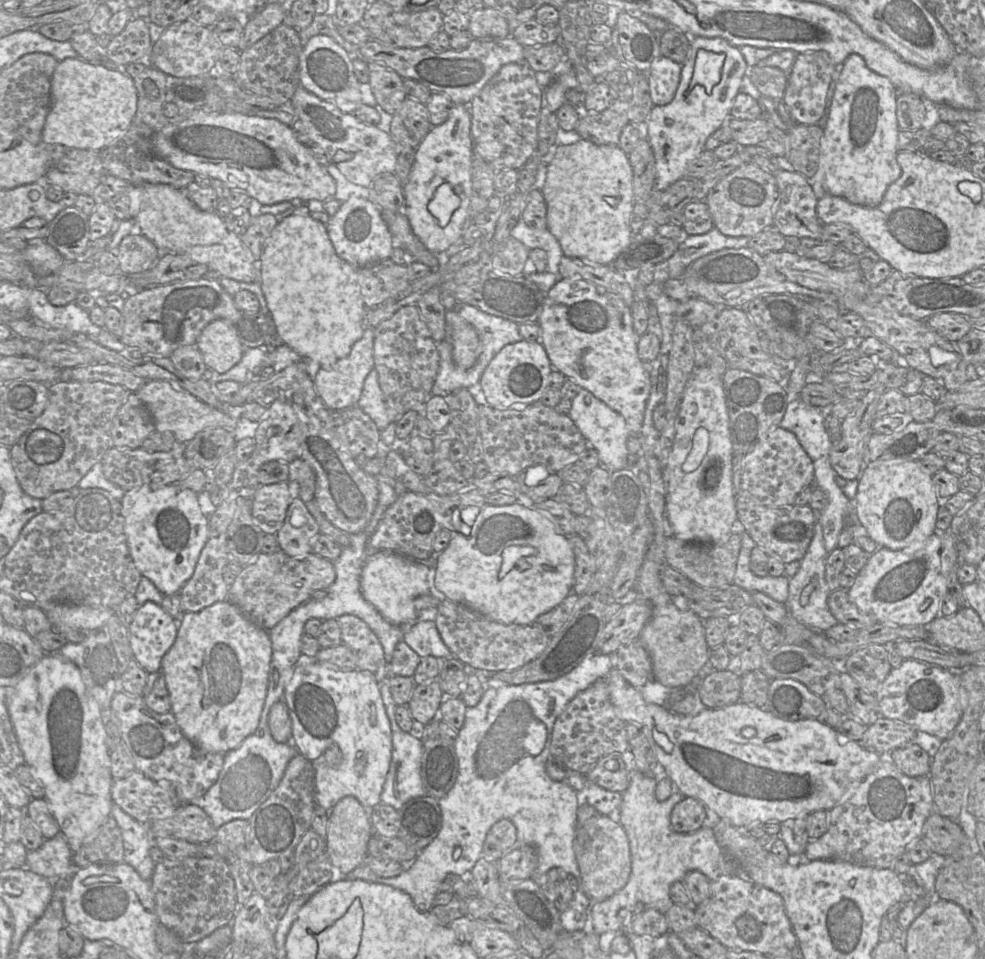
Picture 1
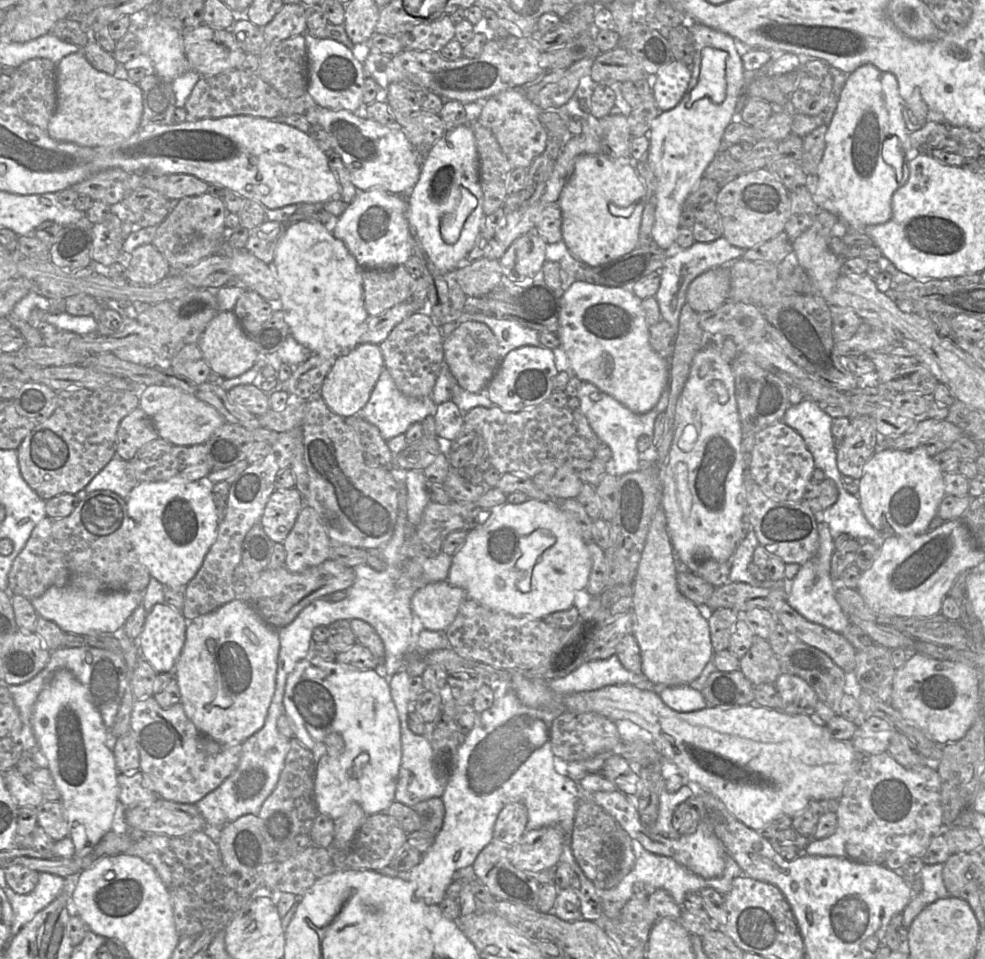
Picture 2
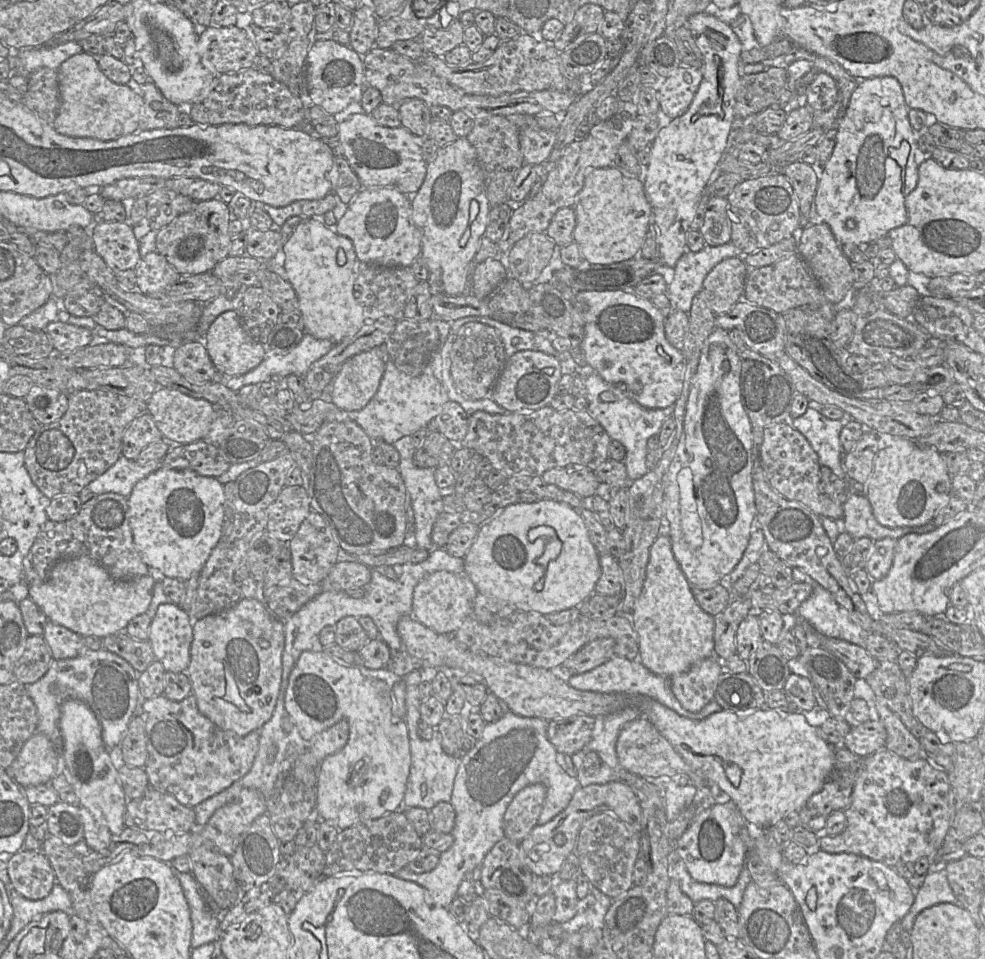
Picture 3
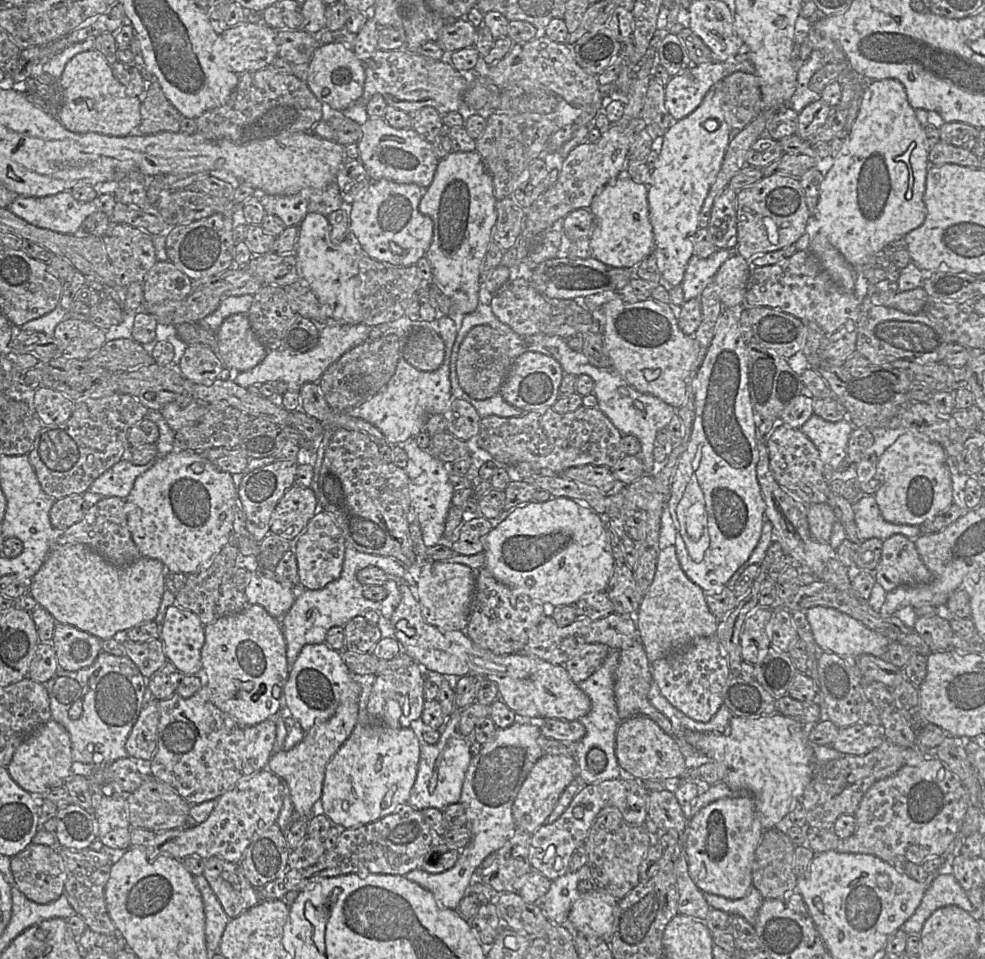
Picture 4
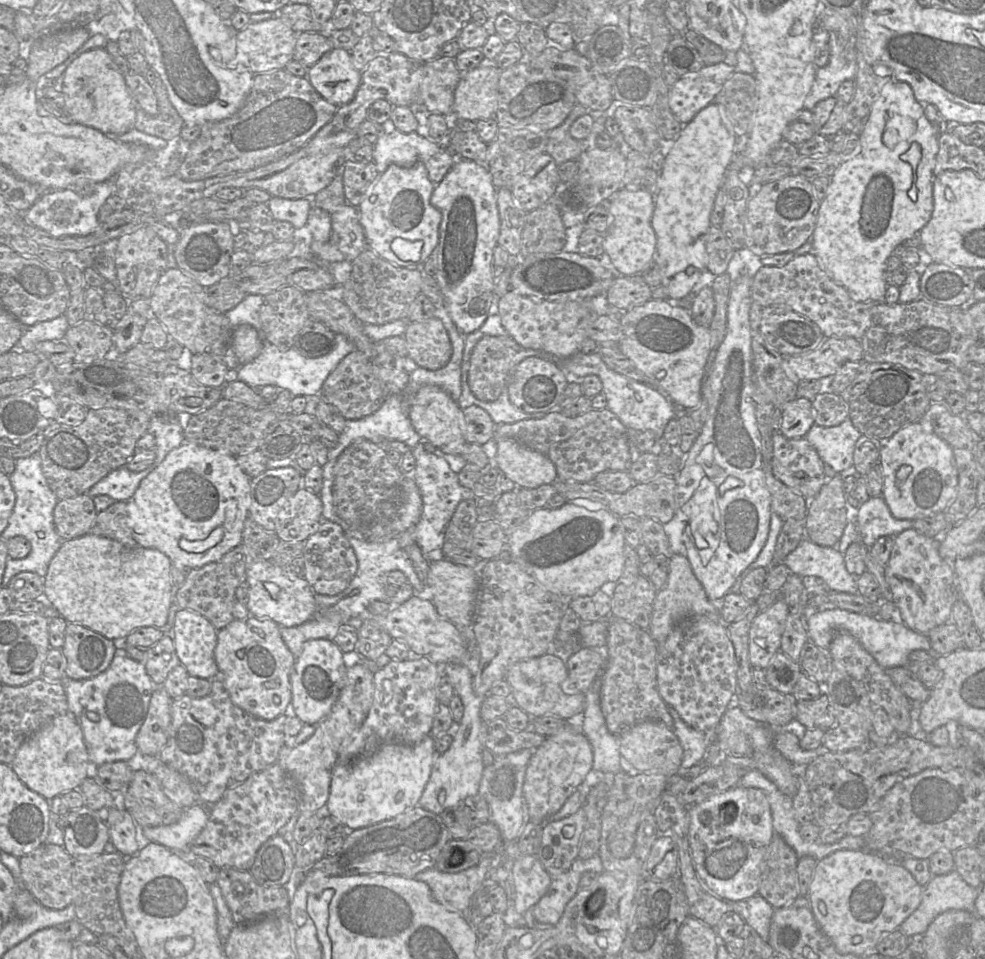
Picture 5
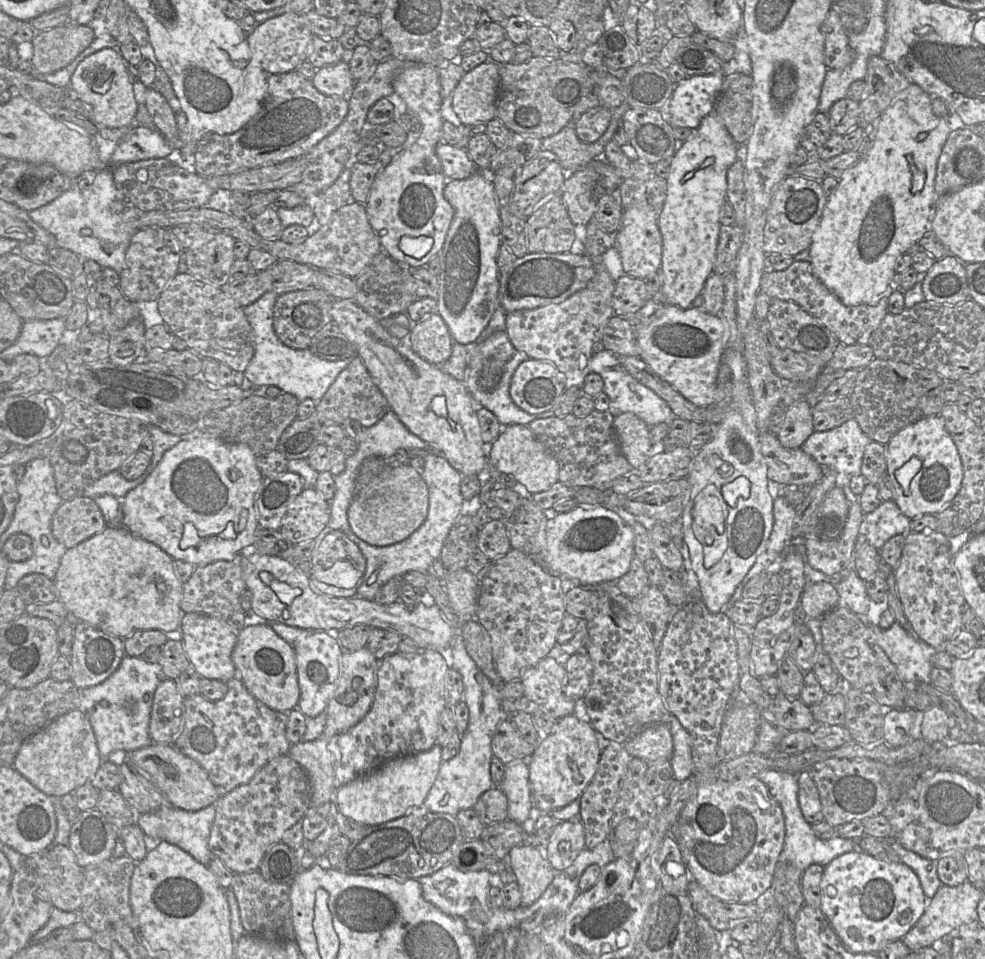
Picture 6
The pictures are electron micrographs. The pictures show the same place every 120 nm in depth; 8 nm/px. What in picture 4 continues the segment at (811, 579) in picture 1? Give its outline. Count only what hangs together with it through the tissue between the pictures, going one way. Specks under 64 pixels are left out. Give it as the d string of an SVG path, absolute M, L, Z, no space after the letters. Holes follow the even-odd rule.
M825 606L811 607L805 610L805 614L820 651L832 652L845 658L856 658L862 654L870 654L885 659L885 653L891 640L869 629L848 614Z

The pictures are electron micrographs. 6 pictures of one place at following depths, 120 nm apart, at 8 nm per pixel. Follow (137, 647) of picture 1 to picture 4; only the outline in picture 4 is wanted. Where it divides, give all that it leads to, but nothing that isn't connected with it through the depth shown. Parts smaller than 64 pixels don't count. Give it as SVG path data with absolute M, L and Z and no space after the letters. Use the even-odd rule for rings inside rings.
M177 605L168 607L159 627L159 639L168 661L180 673L202 673L201 649L205 643L205 633L197 615Z

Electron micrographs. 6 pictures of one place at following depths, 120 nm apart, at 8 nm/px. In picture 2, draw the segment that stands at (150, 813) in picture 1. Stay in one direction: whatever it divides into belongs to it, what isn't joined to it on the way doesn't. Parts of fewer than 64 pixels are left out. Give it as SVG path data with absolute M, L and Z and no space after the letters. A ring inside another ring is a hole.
M140 770L131 773L118 771L117 782L118 800L126 808L149 805L159 797L152 790L143 786L143 775Z

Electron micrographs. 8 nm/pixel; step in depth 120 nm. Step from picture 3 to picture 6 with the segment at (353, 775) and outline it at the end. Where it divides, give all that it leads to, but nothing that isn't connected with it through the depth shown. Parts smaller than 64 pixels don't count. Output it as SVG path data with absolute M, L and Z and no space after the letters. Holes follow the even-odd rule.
M313 631L298 638L292 645L296 655L297 676L300 699L297 705L307 718L315 718L326 711L328 703L337 687L342 666L343 648L338 640L325 631ZM437 743L427 751L391 758L337 788L333 801L339 813L352 821L362 825L383 824L423 805L441 763L441 746Z

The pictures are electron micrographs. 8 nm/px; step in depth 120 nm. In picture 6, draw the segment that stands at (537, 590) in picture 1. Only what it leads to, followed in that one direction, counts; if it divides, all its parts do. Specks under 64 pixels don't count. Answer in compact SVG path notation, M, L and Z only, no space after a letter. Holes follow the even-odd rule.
M576 506L568 512L549 513L545 561L552 574L583 587L598 587L622 577L629 570L634 555L633 527L611 507Z

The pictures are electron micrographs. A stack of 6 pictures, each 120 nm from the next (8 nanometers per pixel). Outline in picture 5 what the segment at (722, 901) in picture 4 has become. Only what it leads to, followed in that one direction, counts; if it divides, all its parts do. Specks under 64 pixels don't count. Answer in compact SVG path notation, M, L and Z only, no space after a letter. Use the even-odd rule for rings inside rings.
M760 894L731 903L732 912L741 916L746 925L767 942L774 908Z

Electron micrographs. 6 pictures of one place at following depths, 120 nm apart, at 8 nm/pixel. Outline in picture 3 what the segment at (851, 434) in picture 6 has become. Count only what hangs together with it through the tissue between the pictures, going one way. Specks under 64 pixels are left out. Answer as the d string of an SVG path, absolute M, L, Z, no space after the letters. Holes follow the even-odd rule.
M808 407L802 416L791 419L791 426L807 439L818 456L819 464L828 467L839 479L845 475L842 468L844 453L839 436L847 418L831 420Z

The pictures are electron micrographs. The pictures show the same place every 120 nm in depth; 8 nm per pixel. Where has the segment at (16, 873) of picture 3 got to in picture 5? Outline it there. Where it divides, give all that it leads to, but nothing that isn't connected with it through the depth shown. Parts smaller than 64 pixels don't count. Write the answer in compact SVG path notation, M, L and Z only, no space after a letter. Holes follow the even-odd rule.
M43 843L27 855L19 858L21 885L44 907L62 910L73 905L74 887L72 873L74 857L64 848L51 843Z

